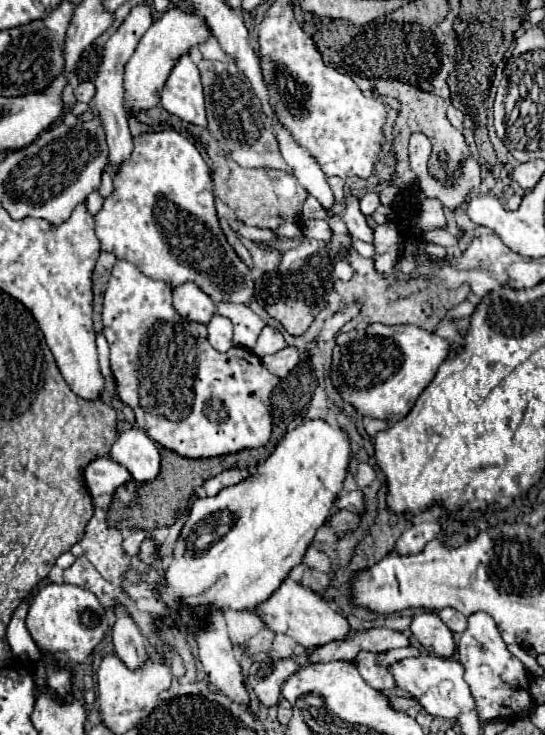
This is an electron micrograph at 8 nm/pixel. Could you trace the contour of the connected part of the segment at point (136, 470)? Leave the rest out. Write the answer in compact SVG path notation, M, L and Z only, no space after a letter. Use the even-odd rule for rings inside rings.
M128 429L114 441L110 457L122 465L134 481L152 481L160 471L156 443L142 429Z

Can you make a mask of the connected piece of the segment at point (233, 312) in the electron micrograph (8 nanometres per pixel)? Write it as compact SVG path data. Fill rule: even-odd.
M230 301L216 303L216 315L228 317L234 325L234 345L244 349L254 349L256 339L264 327L264 321L248 307Z

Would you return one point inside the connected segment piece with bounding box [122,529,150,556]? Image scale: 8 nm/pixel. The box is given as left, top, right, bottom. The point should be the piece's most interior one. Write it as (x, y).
(131, 544)

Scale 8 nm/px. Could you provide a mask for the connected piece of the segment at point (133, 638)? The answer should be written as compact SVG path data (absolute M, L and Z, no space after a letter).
M116 603L112 607L112 615L114 615L114 625L112 625L112 643L116 649L116 655L130 667L136 669L138 665L142 665L144 657L146 657L146 645L144 645L144 637L140 635L132 615L128 613L128 609L122 603Z

